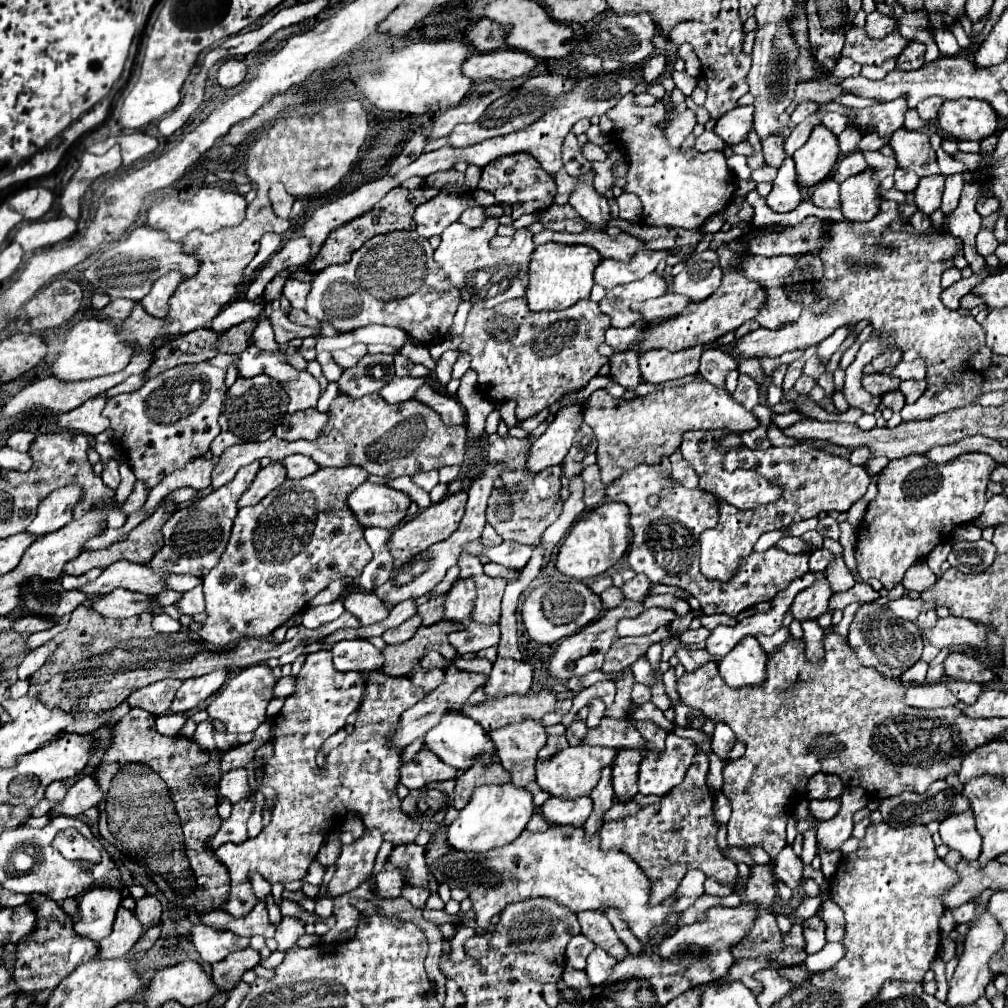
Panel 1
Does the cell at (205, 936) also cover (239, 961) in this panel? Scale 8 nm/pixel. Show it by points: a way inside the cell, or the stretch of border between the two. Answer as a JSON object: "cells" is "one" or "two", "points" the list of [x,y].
{"cells":"two","points":[[212,965],[217,964],[222,960],[225,960],[231,953],[242,951],[250,947]]}

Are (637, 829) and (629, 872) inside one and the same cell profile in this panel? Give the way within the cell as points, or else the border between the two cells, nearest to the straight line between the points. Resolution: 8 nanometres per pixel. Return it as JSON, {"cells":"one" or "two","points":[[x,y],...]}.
{"cells":"two","points":[[598,835],[601,840],[601,849],[621,850],[621,853],[627,854],[632,858],[653,880],[650,895],[653,902]]}

